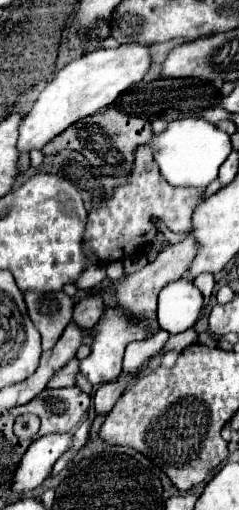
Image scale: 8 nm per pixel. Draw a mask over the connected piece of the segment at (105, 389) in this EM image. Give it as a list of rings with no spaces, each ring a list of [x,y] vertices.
[[[120,376],[116,382],[102,384],[96,390],[96,394],[94,394],[94,408],[96,408],[98,416],[106,416],[112,410],[112,406],[122,396],[122,392],[124,392],[128,382],[132,382],[132,376]]]

